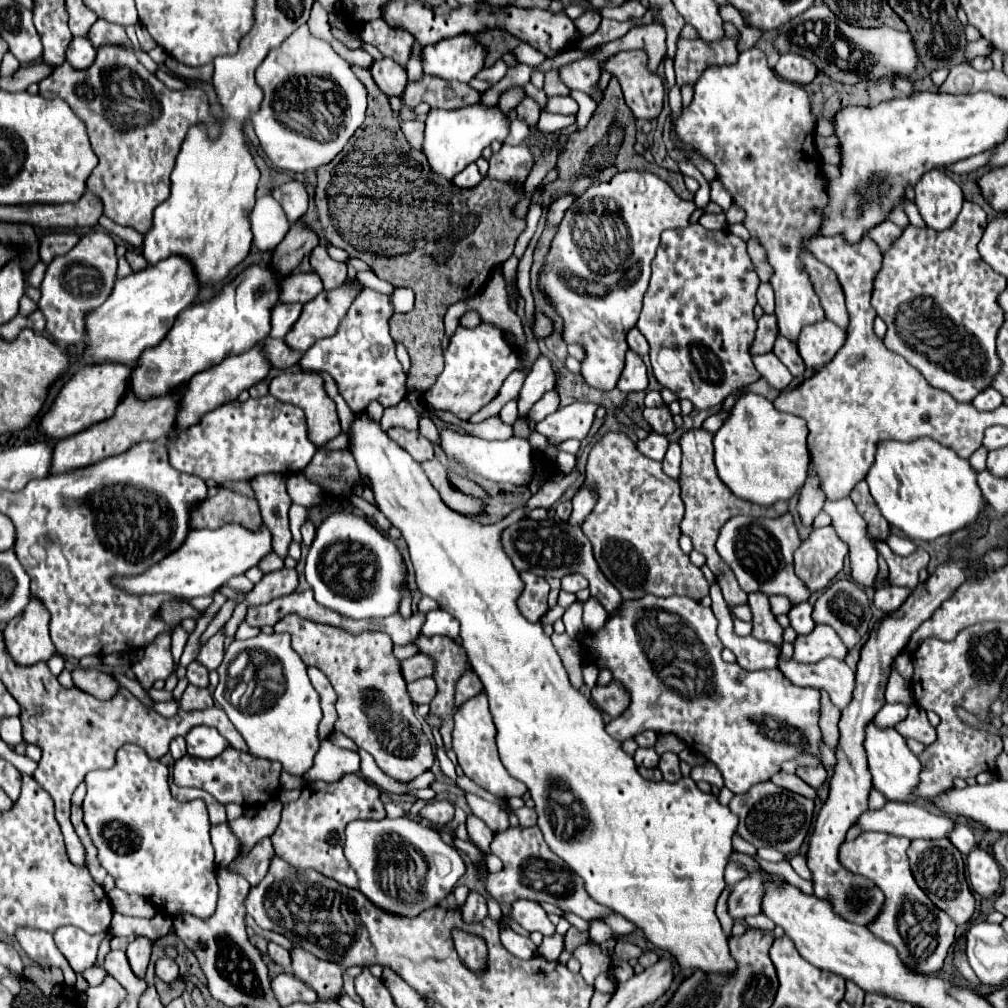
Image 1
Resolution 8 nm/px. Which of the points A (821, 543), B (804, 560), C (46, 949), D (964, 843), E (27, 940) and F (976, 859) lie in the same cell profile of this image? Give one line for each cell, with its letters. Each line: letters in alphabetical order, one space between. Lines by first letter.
A B
C E
D
F

